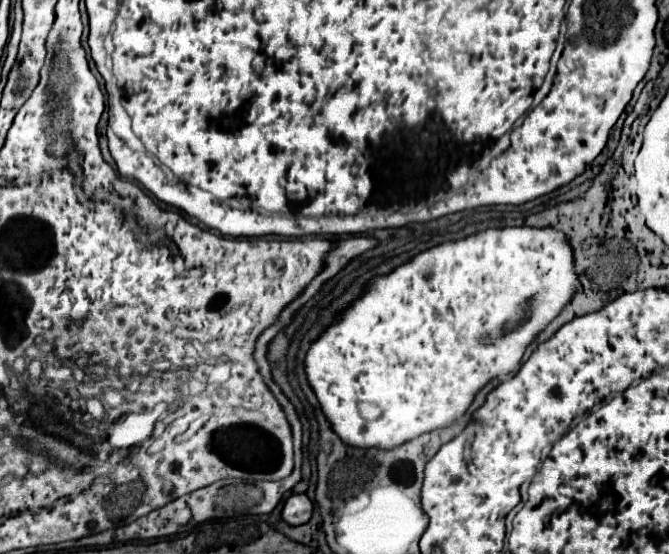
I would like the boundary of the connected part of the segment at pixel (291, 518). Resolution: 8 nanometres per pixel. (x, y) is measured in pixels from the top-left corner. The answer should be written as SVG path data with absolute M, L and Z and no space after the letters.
M290 495L282 507L282 519L288 525L302 525L312 517L312 501L306 495Z

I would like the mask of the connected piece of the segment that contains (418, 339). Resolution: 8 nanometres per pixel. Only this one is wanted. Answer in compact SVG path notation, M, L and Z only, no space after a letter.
M502 227L502 229L484 229L470 237L446 241L438 247L432 247L428 251L422 251L414 255L410 261L402 263L394 271L386 275L376 275L368 281L368 287L362 295L358 295L350 307L346 307L336 321L322 333L316 341L310 343L310 349L304 359L304 373L306 379L320 403L320 409L330 423L332 431L340 437L340 441L346 447L358 447L358 449L380 449L390 451L402 443L408 443L424 433L432 433L438 429L446 429L452 423L456 423L466 409L472 405L476 393L486 387L492 379L504 377L512 373L518 363L522 361L522 355L526 347L534 341L538 333L542 333L548 323L572 301L576 293L576 261L574 261L574 249L570 245L570 239L566 233L554 229L554 227Z

